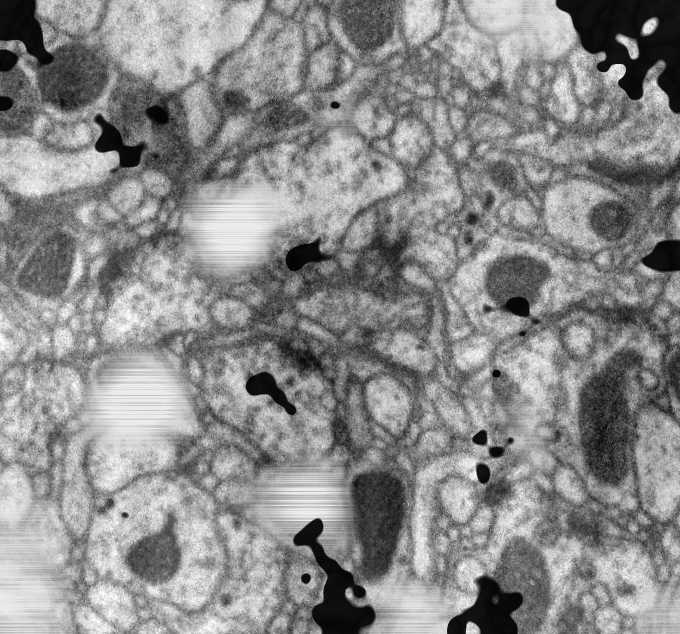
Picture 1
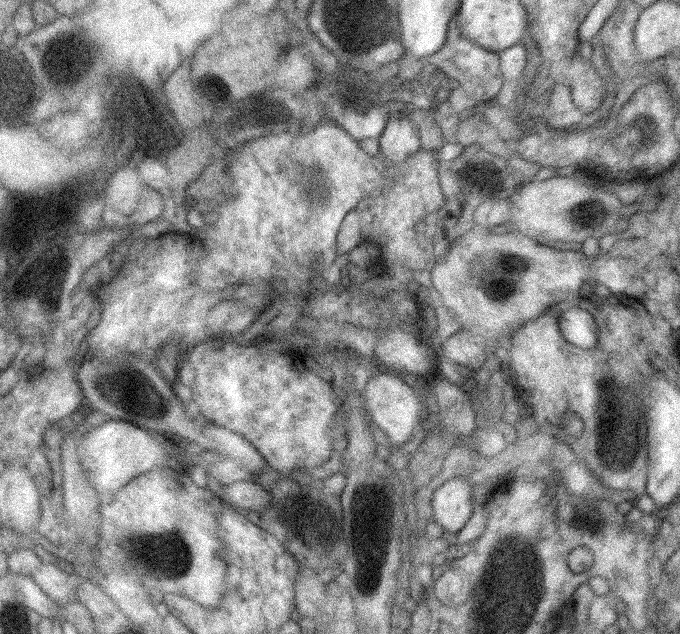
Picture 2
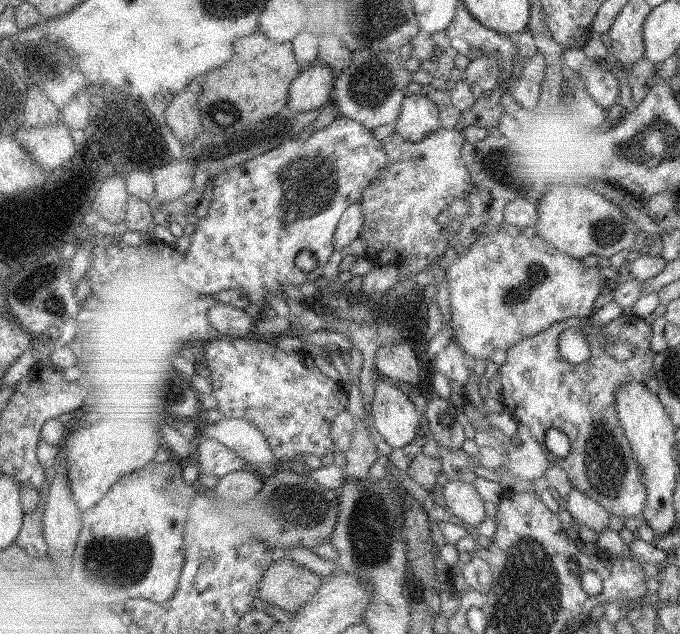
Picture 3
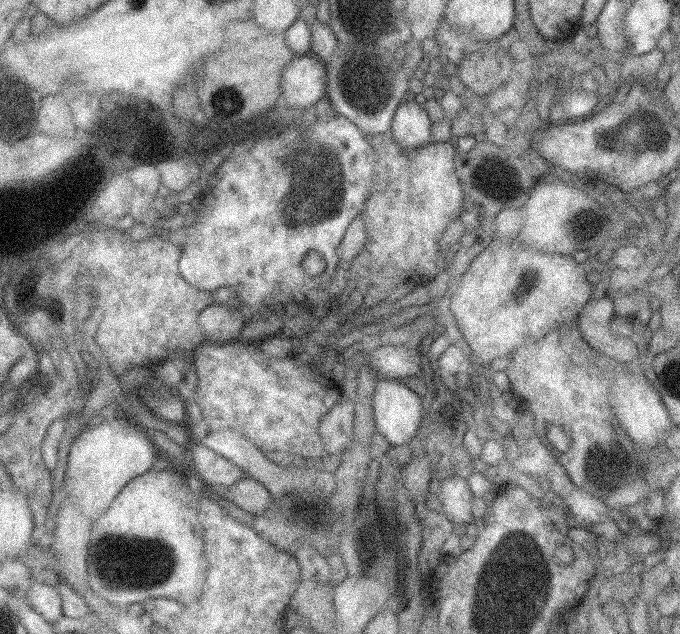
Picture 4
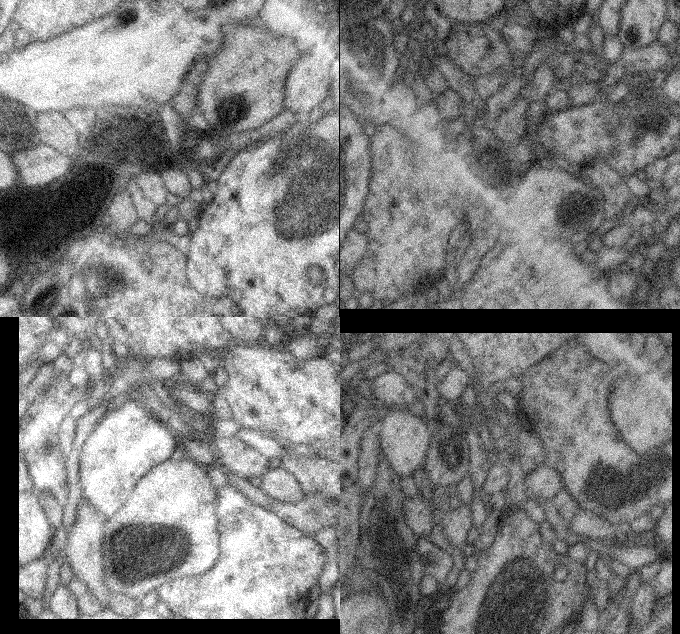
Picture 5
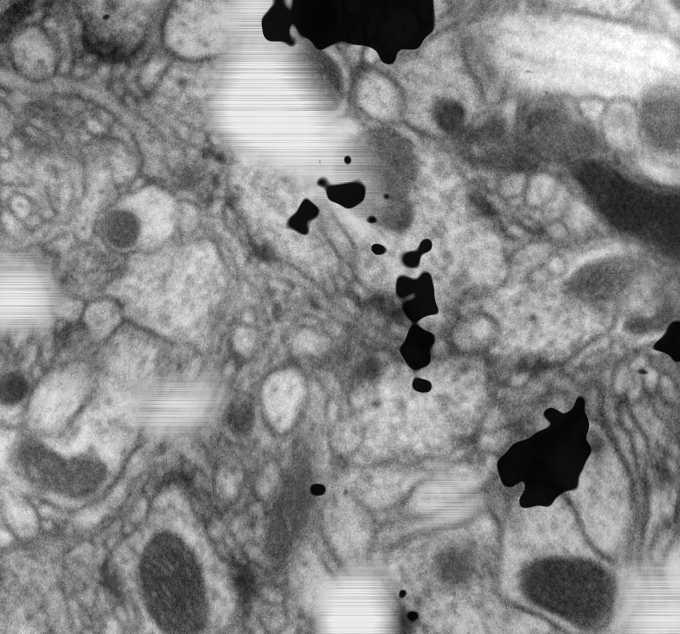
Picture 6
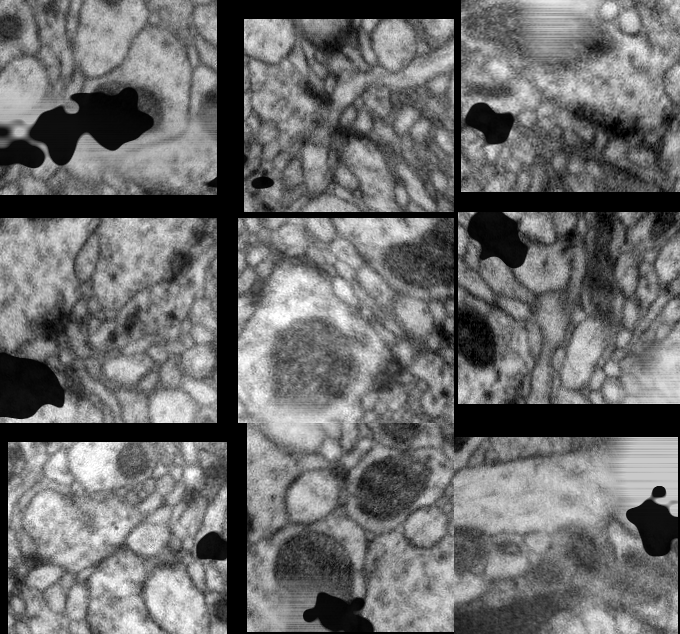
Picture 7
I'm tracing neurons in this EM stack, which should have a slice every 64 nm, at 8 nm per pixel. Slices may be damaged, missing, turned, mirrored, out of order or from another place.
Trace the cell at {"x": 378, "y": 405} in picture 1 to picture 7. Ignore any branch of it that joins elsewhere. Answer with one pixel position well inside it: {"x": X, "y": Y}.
{"x": 174, "y": 415}

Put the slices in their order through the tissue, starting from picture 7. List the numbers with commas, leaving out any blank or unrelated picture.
7, 6, 5, 4, 3, 2, 1

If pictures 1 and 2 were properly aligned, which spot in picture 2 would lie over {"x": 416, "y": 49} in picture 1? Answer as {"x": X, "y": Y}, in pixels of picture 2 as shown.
{"x": 414, "y": 61}

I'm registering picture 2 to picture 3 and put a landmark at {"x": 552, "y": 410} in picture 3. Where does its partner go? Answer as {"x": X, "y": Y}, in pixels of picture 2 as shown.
{"x": 568, "y": 393}

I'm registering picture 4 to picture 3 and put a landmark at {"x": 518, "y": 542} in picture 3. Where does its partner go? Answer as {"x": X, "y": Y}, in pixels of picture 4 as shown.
{"x": 507, "y": 538}

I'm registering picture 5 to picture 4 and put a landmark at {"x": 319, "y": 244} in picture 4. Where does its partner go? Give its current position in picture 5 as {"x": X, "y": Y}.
{"x": 319, "y": 255}

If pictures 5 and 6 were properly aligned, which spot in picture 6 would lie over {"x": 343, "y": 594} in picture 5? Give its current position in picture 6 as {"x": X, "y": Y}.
{"x": 332, "y": 569}

